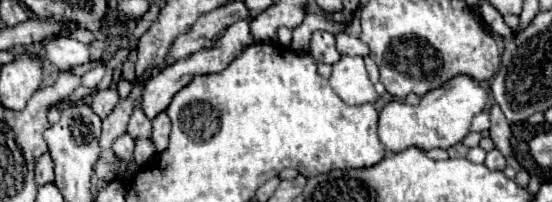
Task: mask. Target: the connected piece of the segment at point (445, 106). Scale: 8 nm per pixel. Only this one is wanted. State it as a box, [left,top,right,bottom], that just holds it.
[378,76,488,154]

